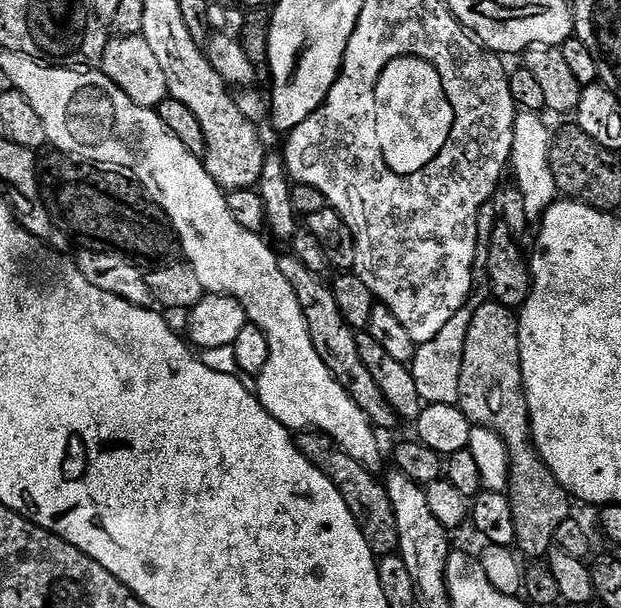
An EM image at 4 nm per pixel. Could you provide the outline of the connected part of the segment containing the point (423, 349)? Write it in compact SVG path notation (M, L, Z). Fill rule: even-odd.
M488 202L481 206L477 214L477 250L473 262L473 282L471 283L471 296L465 307L458 312L447 324L447 331L437 334L429 342L418 345L415 356L412 357L409 367L413 374L413 382L417 382L417 394L422 398L424 405L428 404L454 404L459 402L459 383L461 382L461 370L465 358L466 329L470 324L475 311L481 305L488 303L489 285L487 282L487 263L489 262L489 242L493 234L493 226L497 223L497 208L494 203Z

